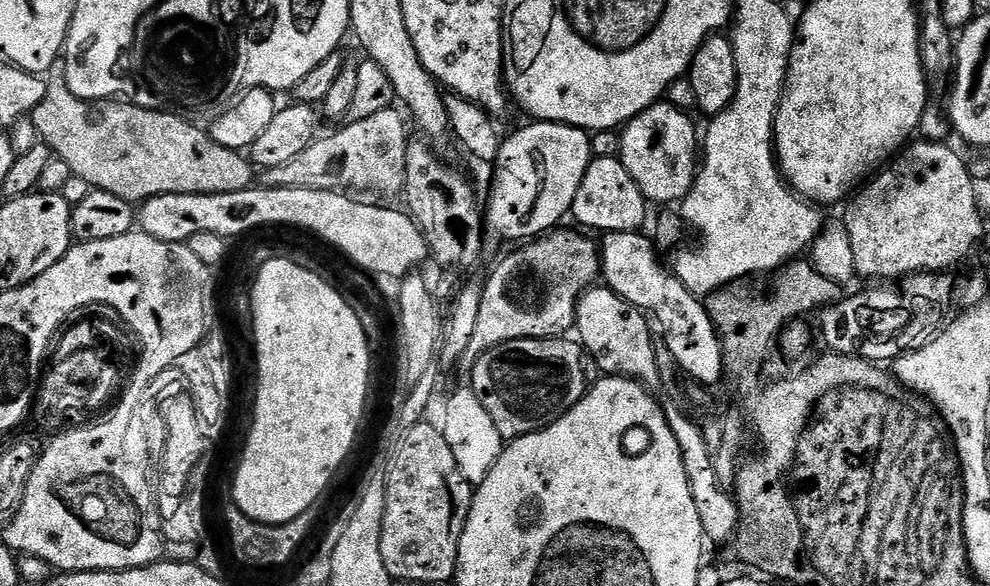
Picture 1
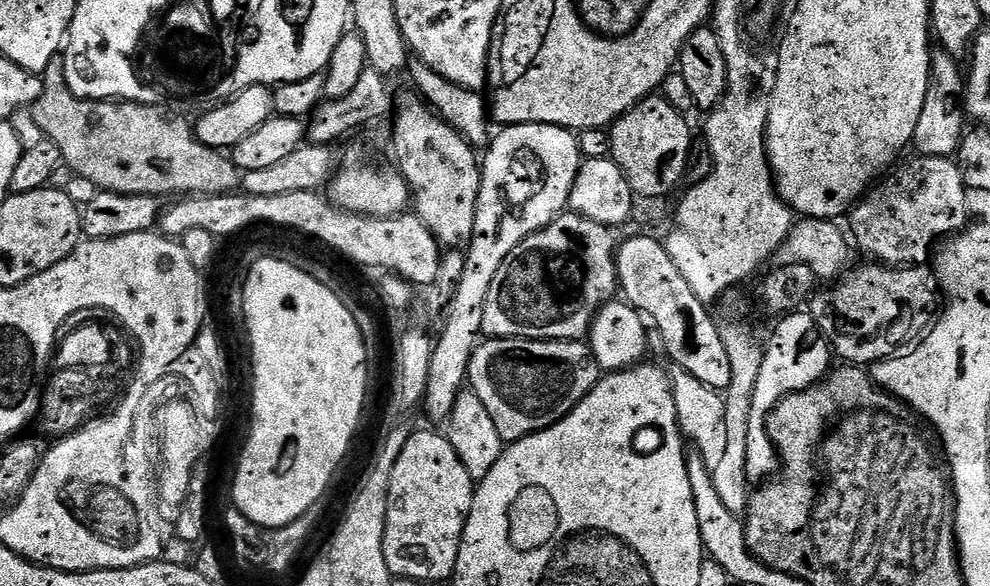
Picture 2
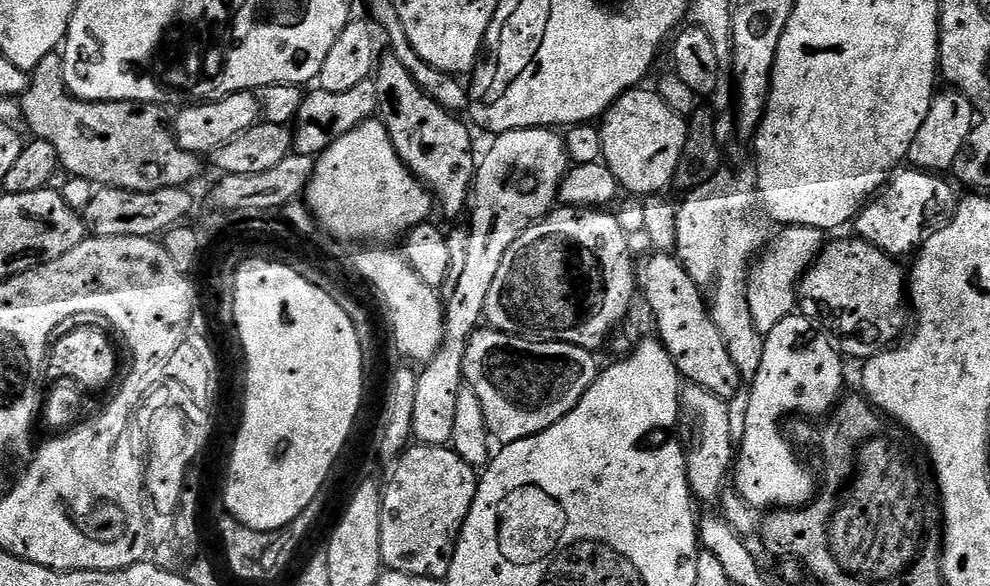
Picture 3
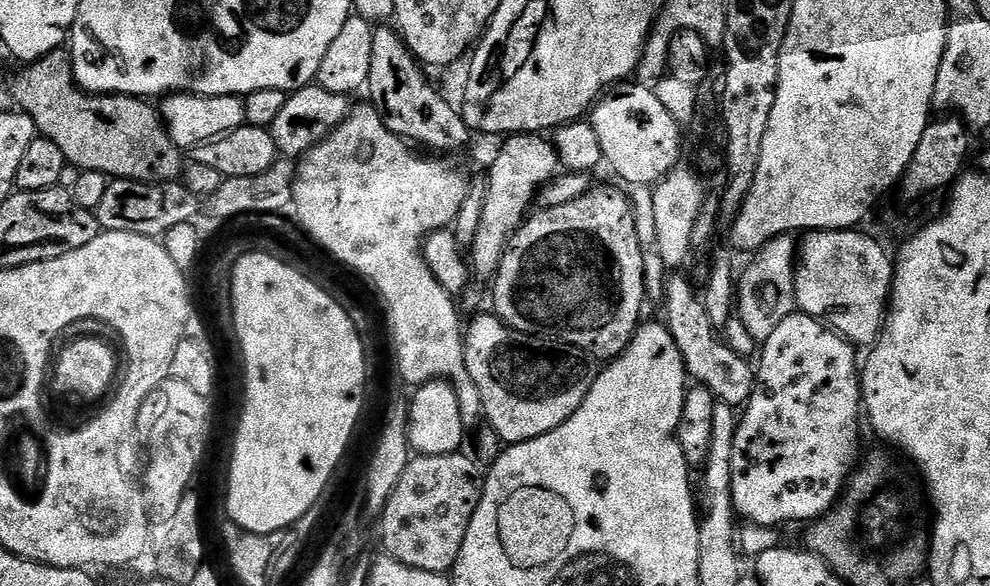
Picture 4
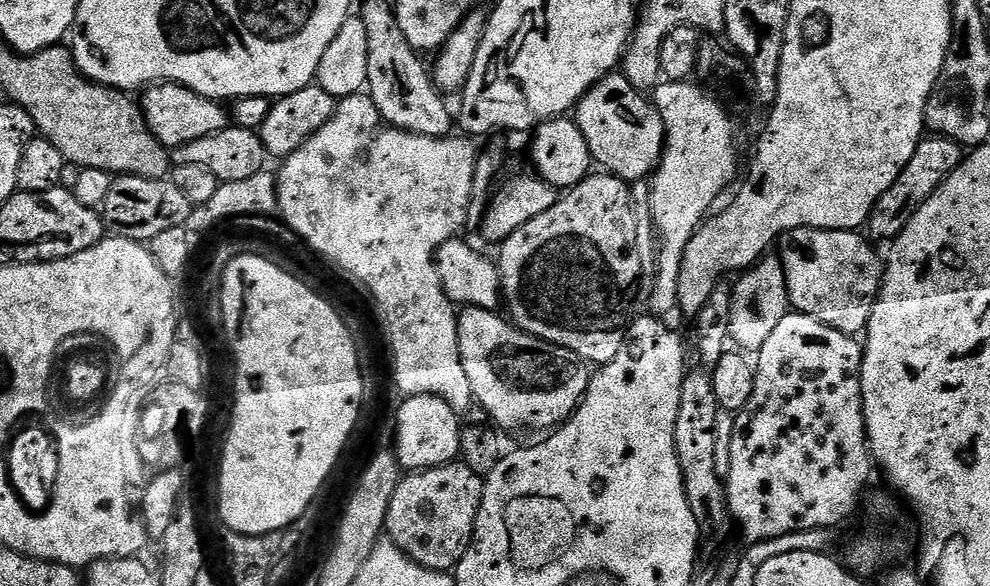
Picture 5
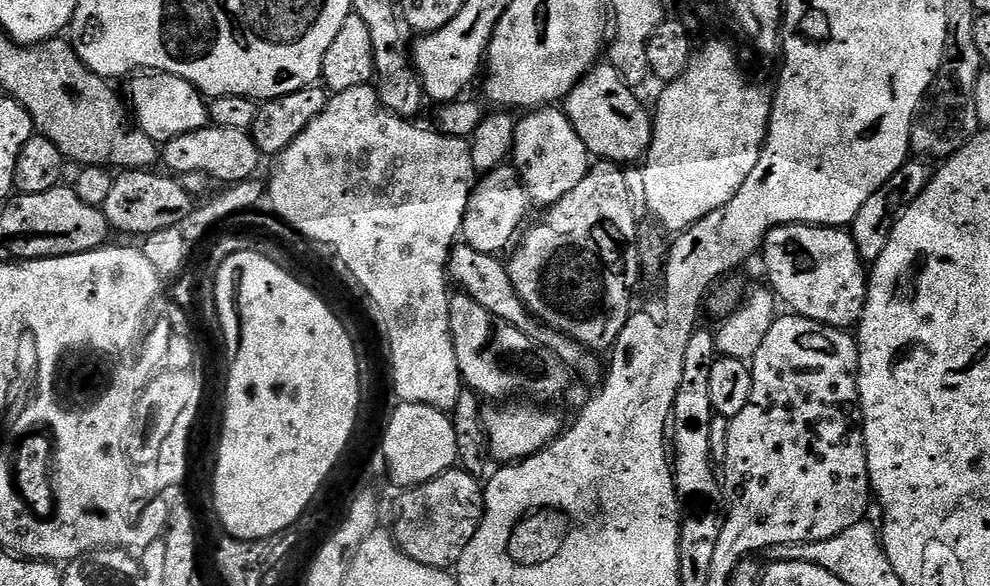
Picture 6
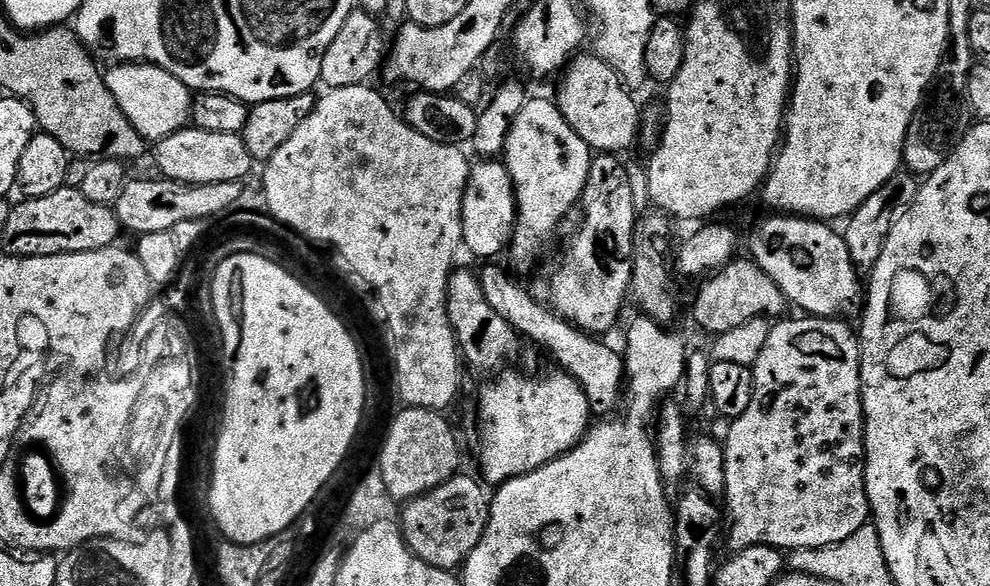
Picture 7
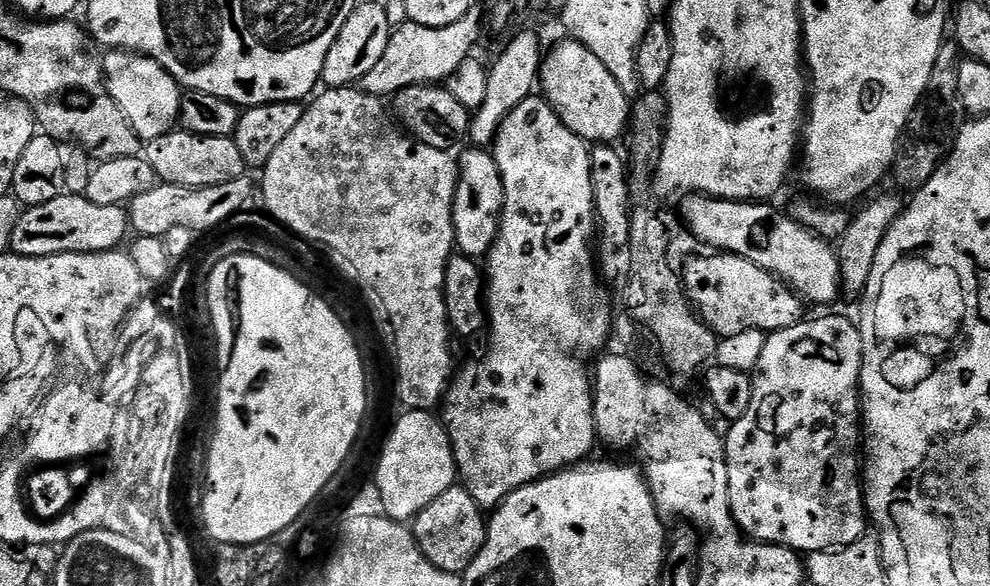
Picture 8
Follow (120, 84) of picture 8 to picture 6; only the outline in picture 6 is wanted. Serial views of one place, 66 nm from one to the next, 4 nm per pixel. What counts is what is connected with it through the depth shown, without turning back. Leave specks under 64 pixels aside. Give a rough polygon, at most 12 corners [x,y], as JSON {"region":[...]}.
{"region":[[181,76],[131,77],[135,123],[167,142],[209,127],[205,97]]}

